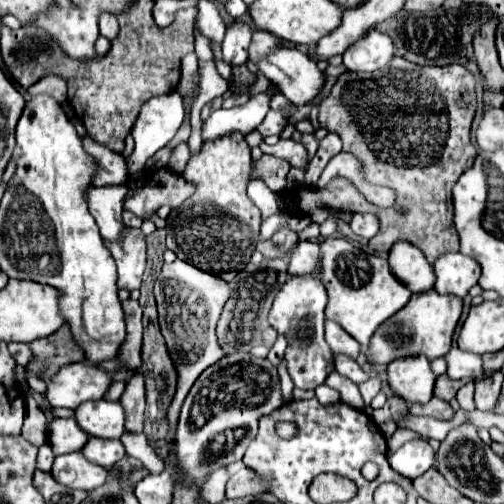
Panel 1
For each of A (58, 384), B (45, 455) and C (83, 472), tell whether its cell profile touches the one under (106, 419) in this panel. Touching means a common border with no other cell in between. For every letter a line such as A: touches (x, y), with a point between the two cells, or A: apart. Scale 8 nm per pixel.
A: touches (88, 400)
B: apart
C: apart

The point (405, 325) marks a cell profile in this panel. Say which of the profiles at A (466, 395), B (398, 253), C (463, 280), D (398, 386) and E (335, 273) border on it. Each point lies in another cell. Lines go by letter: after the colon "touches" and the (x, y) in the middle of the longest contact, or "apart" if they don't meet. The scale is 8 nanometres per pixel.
A: apart
B: touches (422, 291)
C: touches (446, 294)
D: touches (411, 355)
E: touches (388, 319)

